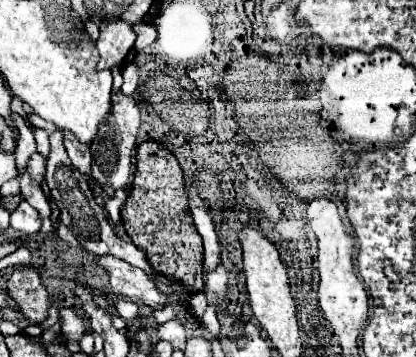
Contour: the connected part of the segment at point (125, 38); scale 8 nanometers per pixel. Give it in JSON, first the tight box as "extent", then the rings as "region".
{"extent":[96,21,136,69],"region":[[[122,21],[102,23],[100,37],[96,41],[96,47],[100,51],[98,69],[118,67],[132,51],[134,41],[136,41],[136,35],[128,23],[122,23]]]}

